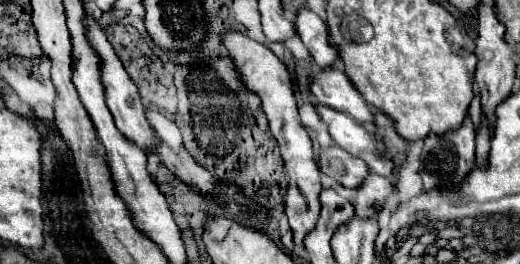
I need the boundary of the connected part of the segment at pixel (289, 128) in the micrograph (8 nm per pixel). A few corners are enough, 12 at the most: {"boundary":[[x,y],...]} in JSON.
{"boundary":[[241,32],[223,38],[259,94],[285,162],[297,244],[319,216],[319,168],[285,64]]}

